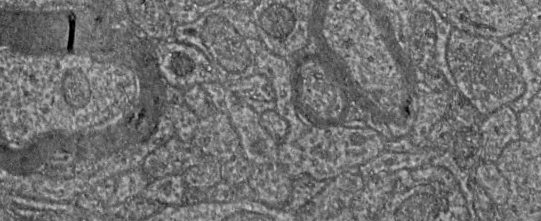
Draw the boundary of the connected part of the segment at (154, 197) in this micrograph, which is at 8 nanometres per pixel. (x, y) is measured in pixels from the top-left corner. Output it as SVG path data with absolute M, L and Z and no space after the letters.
M166 175L151 180L140 196L162 205L183 205L185 189L186 184L181 175Z

